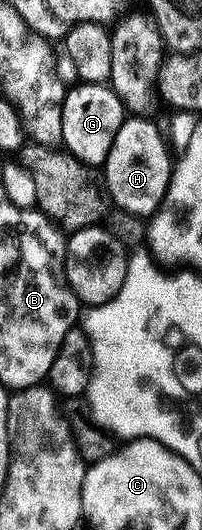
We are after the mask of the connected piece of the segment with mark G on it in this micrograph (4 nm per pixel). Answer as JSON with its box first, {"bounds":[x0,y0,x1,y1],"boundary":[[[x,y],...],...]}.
{"bounds":[61,82,128,169],"boundary":[[[79,82],[77,86],[67,90],[62,102],[61,146],[88,166],[98,169],[105,164],[108,149],[112,149],[112,141],[116,141],[116,133],[120,133],[120,125],[128,118],[128,112],[107,84]]]}

